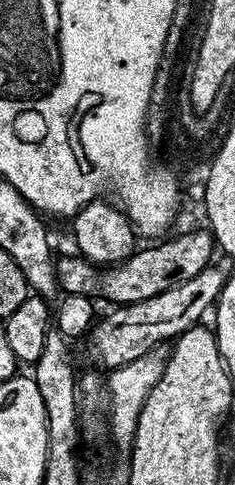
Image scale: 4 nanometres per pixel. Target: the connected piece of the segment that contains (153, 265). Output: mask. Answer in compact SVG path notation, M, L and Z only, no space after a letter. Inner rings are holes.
M208 230L185 232L174 240L164 240L150 243L153 244L150 248L138 247L122 264L109 266L104 270L80 254L65 256L62 260L60 257L56 261L60 291L70 296L90 298L101 295L103 299L110 300L110 305L113 306L134 304L155 298L155 294L163 294L163 290L171 290L171 286L187 282L187 278L195 278L195 274L210 267L214 259L215 241L212 232ZM161 242L162 244L157 244Z

